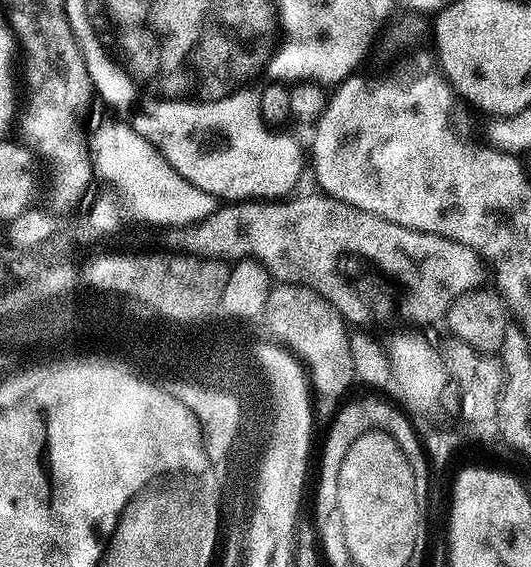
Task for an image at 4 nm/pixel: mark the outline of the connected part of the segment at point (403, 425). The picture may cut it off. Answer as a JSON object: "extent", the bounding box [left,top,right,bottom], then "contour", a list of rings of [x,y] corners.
{"extent":[319,397,431,495],"contour":[[[350,397],[348,401],[341,404],[346,404],[346,406],[338,405],[336,407],[333,421],[328,424],[325,430],[327,432],[325,434],[325,445],[321,448],[321,471],[319,471],[319,477],[325,481],[325,484],[329,484],[329,482],[337,484],[337,473],[354,440],[364,434],[370,434],[372,430],[380,430],[382,434],[391,435],[395,440],[395,444],[399,444],[403,456],[414,468],[414,474],[417,477],[415,490],[418,495],[425,495],[429,488],[428,472],[431,468],[429,464],[420,465],[420,453],[416,450],[417,441],[413,438],[413,434],[410,433],[410,429],[414,425],[410,415],[400,405],[397,405],[398,407],[392,406],[385,398],[352,398]]]}

